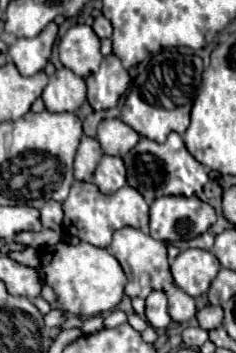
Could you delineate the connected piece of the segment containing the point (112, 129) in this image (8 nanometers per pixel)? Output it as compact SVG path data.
M102 119L96 139L106 155L124 157L138 143L140 135L120 119Z

